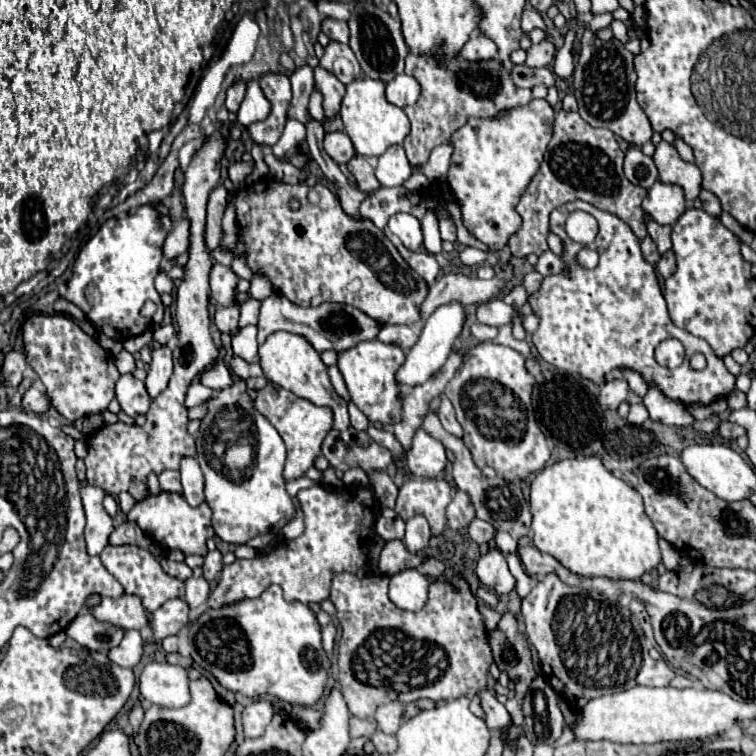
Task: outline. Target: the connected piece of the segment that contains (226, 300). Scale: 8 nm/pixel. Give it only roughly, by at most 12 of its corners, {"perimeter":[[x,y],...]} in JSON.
{"perimeter":[[219,262],[213,264],[209,282],[211,298],[231,304],[239,276]]}

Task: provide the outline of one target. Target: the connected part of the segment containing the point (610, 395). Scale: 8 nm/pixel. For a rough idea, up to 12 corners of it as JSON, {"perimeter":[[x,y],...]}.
{"perimeter":[[611,380],[601,386],[601,404],[617,410],[627,400],[627,380]]}

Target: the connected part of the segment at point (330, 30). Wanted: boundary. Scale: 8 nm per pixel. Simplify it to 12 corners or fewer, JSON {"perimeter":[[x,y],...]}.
{"perimeter":[[325,18],[323,30],[331,40],[347,42],[349,28],[343,20]]}

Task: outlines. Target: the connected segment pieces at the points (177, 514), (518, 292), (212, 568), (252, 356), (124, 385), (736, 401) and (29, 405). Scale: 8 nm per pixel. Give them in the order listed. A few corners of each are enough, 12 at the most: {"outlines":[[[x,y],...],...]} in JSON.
{"outlines":[[[161,492],[127,514],[153,544],[205,556],[211,508]],[[523,286],[507,292],[503,300],[517,310],[527,302]],[[219,550],[205,556],[203,576],[213,582],[221,572],[223,562]],[[245,326],[232,337],[233,354],[257,364],[257,328]],[[133,374],[117,382],[117,400],[131,416],[147,414],[145,382]],[[733,390],[727,396],[731,410],[739,410],[747,404],[743,392]],[[37,386],[23,396],[23,408],[43,414],[51,408],[49,396]]]}

